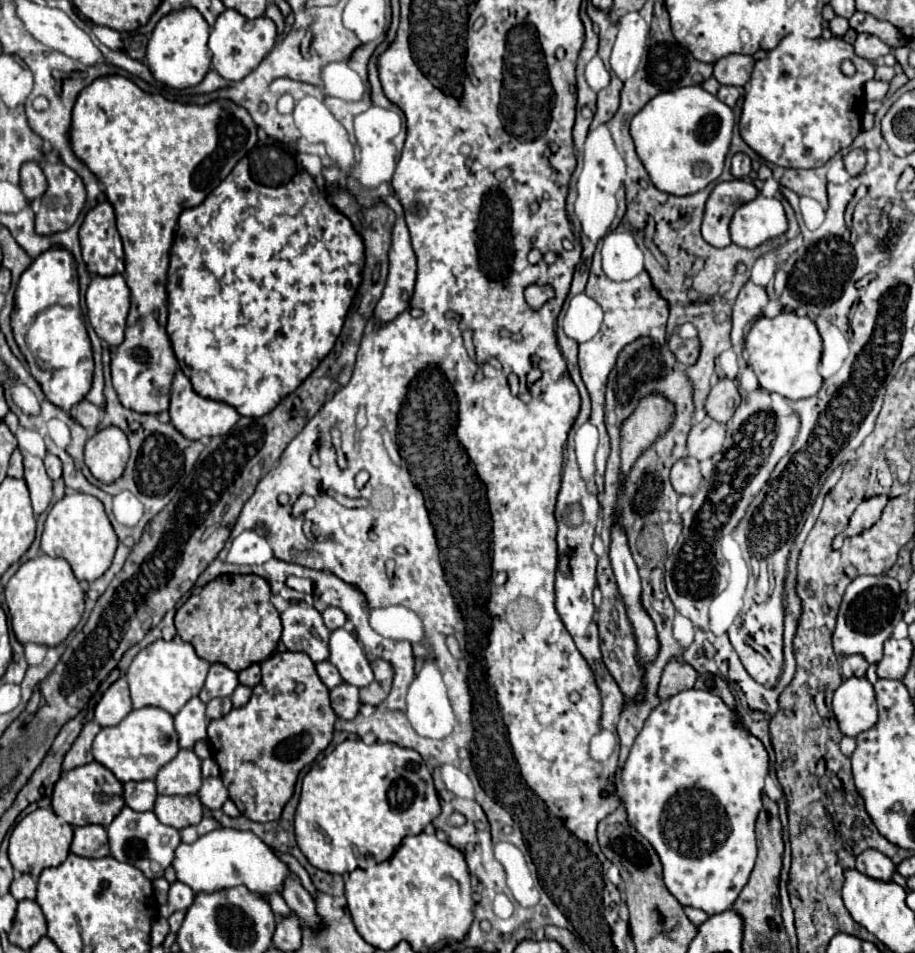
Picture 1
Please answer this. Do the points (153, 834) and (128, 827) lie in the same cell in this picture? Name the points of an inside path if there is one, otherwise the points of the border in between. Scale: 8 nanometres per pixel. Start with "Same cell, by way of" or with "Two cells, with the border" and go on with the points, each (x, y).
Same cell, by way of (148, 826), (133, 830)

